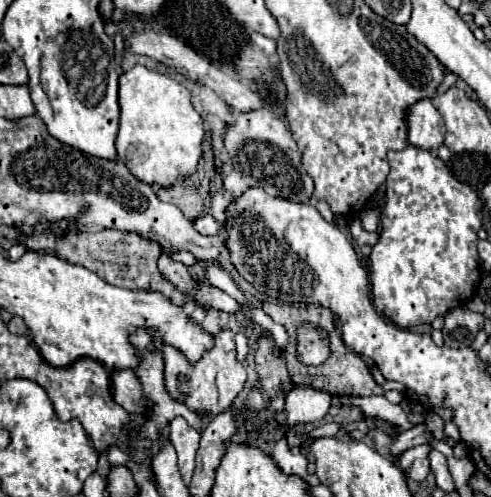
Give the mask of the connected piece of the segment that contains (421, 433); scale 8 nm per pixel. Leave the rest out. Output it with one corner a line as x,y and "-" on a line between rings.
421,423
421,425
413,425
411,429
403,431
391,445
391,453
393,455
401,455
403,451
415,447
415,445
423,445
425,441
429,441
433,437
431,431
427,431
427,425

